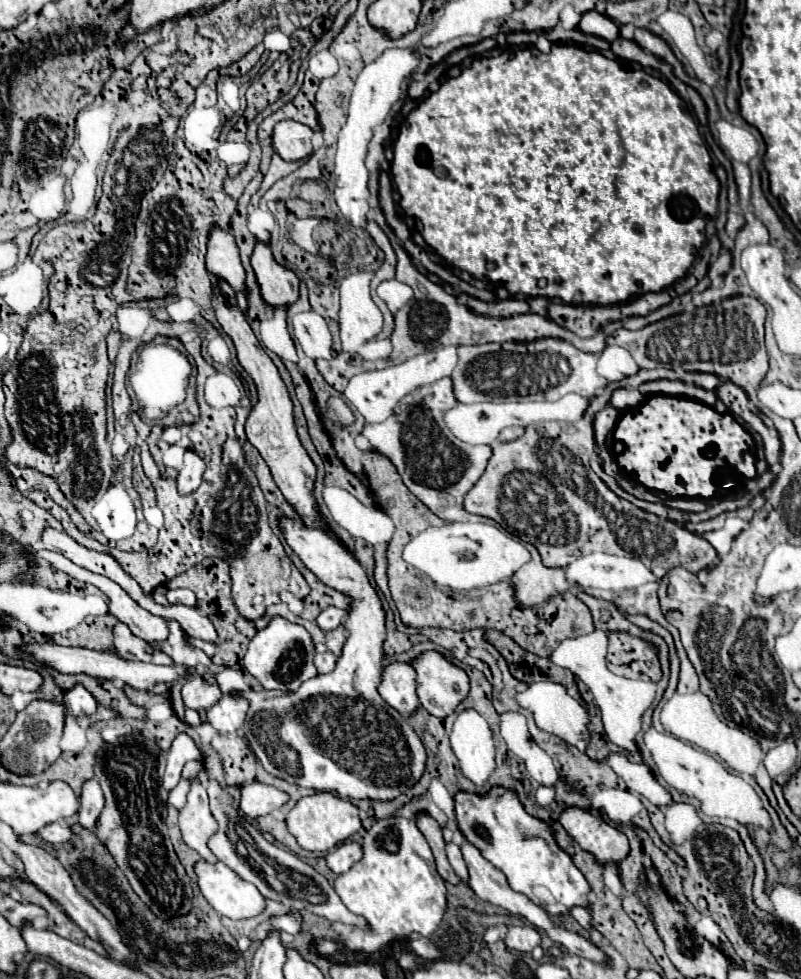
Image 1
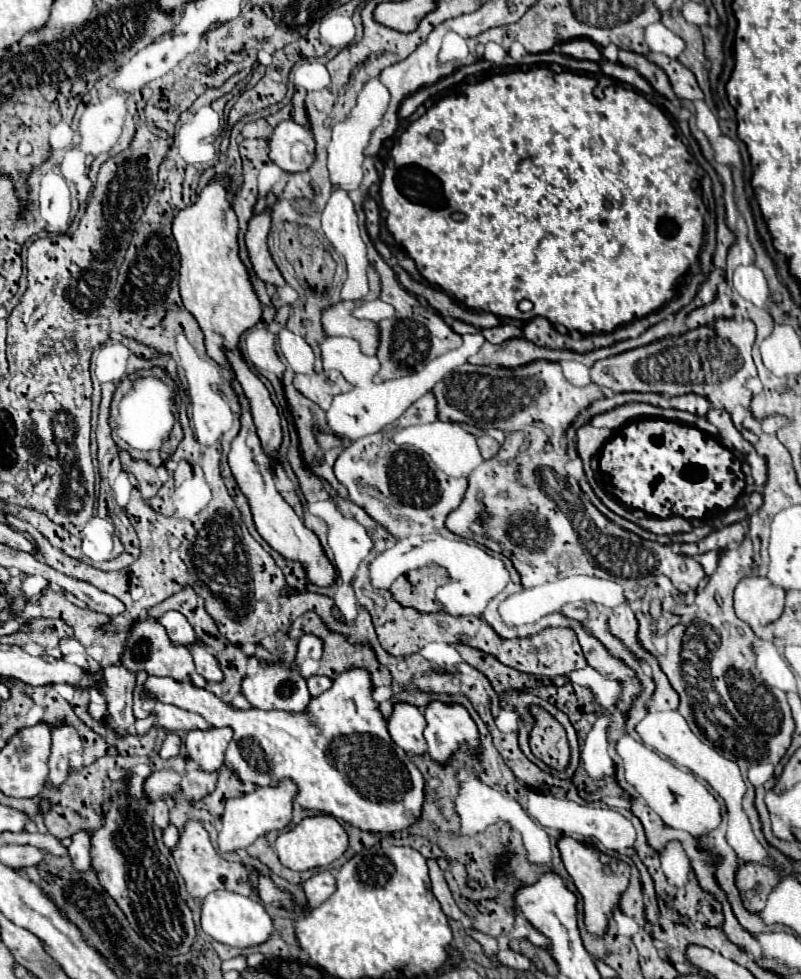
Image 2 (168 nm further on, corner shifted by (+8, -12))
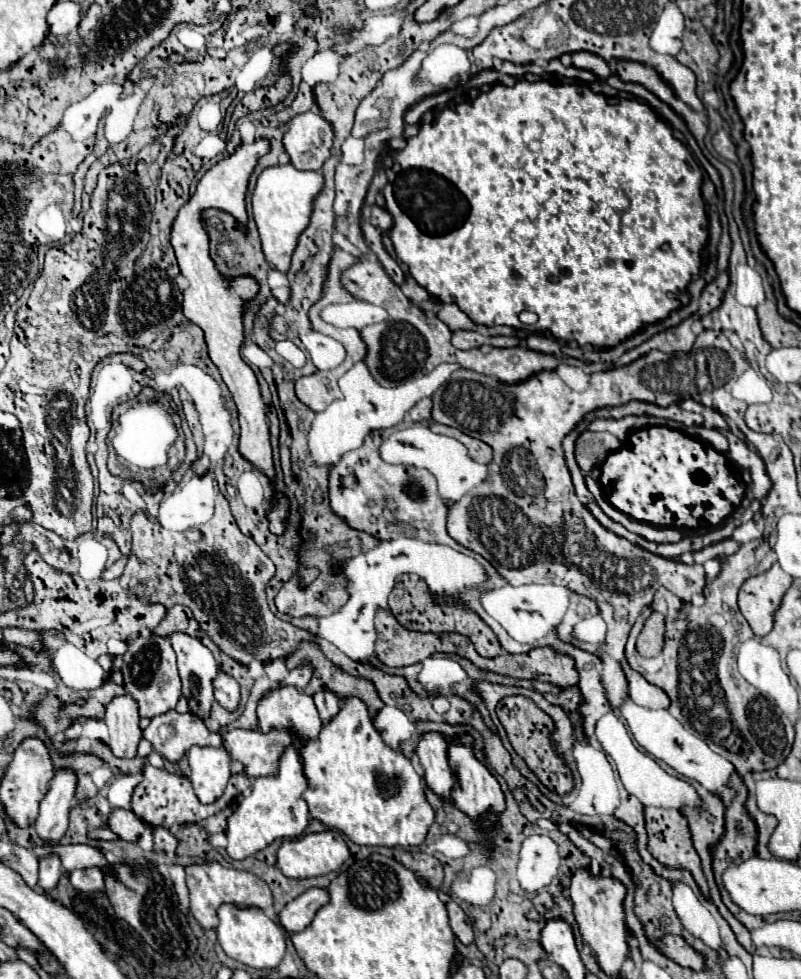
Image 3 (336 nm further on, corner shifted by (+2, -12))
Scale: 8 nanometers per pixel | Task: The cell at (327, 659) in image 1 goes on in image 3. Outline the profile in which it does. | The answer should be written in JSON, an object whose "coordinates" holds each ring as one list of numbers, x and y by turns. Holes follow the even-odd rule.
{"coordinates":[[322,690,320,694,316,694,314,704,318,708,318,714,324,726,340,712,340,698,336,698,336,694,328,694,328,690]]}

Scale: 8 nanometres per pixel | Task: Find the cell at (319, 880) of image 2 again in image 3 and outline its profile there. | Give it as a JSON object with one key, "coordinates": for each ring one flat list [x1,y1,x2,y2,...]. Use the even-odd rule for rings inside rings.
{"coordinates":[[310,888,298,898,294,898,292,902,288,902,282,908,282,912,276,916,276,922,288,934,302,932,312,922,318,908,322,908,324,904,328,904,328,892,322,888]]}

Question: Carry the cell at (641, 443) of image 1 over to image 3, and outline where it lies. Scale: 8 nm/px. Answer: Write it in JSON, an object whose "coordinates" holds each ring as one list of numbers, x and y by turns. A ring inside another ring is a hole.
{"coordinates":[[650,426,634,432,616,454,610,454,602,466,600,488,604,498,622,514,660,528,700,528,718,526,728,514,734,514,744,496,744,480,736,478,736,468,724,454,704,446,686,434,662,426]]}

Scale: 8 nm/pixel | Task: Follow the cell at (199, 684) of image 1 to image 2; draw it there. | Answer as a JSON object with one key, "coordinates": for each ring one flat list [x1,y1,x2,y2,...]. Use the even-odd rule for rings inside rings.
{"coordinates":[[156,702,154,710,156,714,156,726,164,726,166,730,170,732,180,732,180,730,192,730,192,728,200,728,200,730,206,730,210,728,210,724,200,716,200,714,194,714,194,712,188,712,188,710,182,710,178,706,170,706,170,704,162,704,162,702]]}

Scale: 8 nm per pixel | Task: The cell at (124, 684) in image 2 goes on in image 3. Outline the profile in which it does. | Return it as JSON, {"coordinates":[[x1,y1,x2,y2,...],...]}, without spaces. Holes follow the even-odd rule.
{"coordinates":[[126,696,114,698,106,708,104,718,108,730,110,730,110,750,118,758,134,758,136,748,142,736,142,730,138,728,138,714,136,714,136,702]]}

